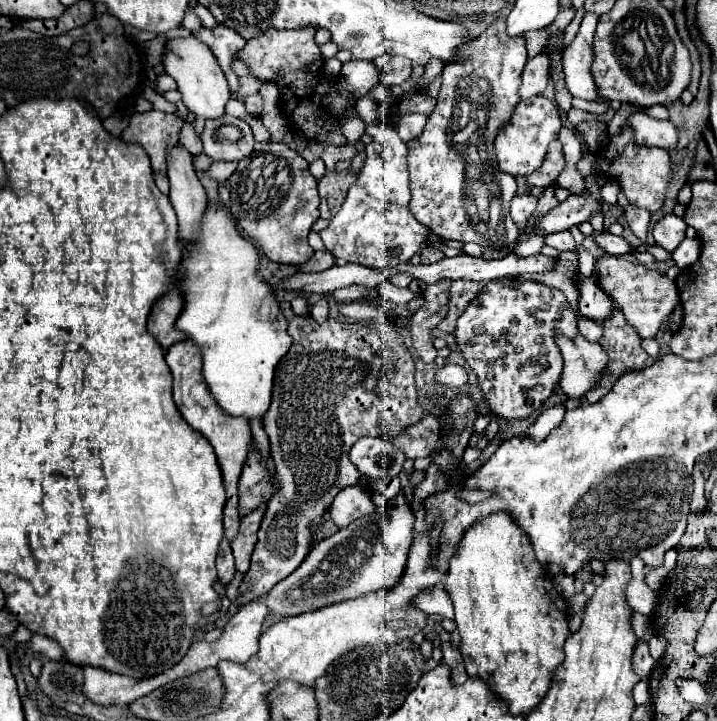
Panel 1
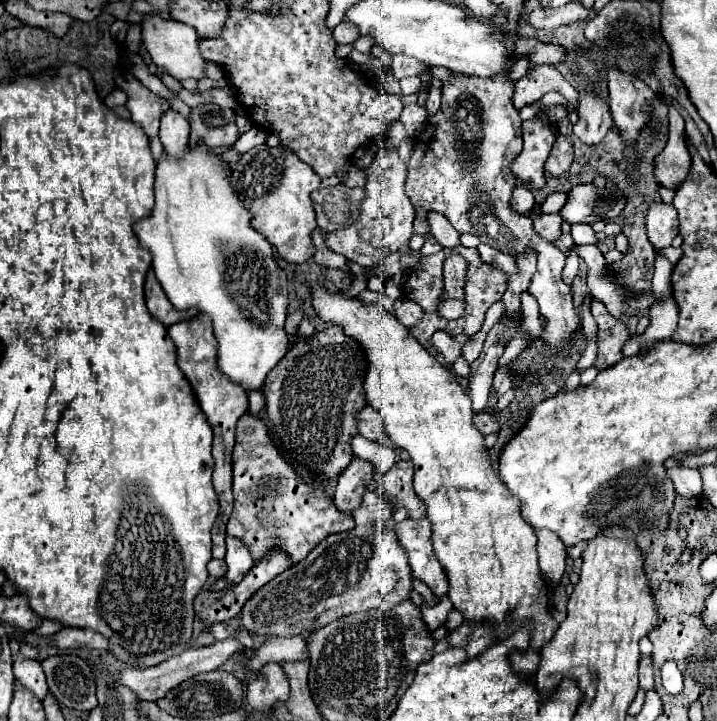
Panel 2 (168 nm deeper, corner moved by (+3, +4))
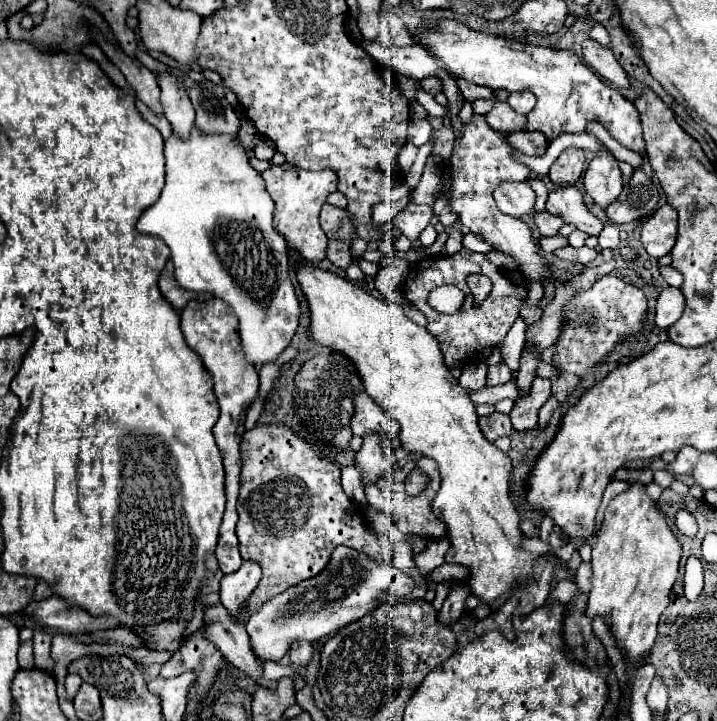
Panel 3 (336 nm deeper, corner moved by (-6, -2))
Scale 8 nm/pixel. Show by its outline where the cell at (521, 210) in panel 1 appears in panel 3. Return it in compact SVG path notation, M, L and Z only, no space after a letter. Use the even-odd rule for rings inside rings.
M501 183L495 189L495 201L503 213L525 217L533 213L535 191L529 183Z

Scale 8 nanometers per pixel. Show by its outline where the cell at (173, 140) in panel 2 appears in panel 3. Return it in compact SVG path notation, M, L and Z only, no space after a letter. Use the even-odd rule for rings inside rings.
M159 73L157 79L161 87L161 103L165 109L165 117L171 123L173 133L179 139L189 139L195 123L195 109L187 93L179 87L181 77L173 77L171 73Z

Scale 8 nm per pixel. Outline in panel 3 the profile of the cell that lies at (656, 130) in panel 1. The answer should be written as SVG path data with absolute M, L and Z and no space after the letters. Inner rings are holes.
M585 39L581 43L581 53L583 53L583 61L593 67L601 77L605 77L609 83L621 87L621 89L629 89L629 75L625 73L625 69L619 65L617 57L613 55L613 51L609 47L599 45L593 39Z

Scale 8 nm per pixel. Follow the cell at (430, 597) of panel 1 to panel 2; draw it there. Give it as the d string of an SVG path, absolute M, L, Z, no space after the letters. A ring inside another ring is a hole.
M366 491L360 507L352 513L356 521L356 529L348 533L338 533L330 535L328 539L320 541L318 547L312 549L312 553L300 561L298 565L292 565L272 581L268 581L262 589L258 589L242 607L240 621L246 625L246 629L252 635L264 635L264 637L290 637L290 633L298 633L294 625L298 621L316 621L316 629L322 625L328 625L344 615L350 615L354 611L360 611L358 607L372 595L388 595L398 589L398 597L394 597L394 603L400 603L402 599L408 597L412 591L412 571L408 565L406 549L396 541L394 529L380 529L378 525L394 525L392 521L392 507L382 503L382 499Z

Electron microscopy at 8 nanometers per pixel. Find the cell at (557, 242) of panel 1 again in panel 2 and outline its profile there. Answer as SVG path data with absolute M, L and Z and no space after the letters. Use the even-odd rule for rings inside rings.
M550 213L550 215L542 215L542 217L538 217L538 221L534 221L534 231L546 241L554 241L562 233L560 225L562 225L560 213Z

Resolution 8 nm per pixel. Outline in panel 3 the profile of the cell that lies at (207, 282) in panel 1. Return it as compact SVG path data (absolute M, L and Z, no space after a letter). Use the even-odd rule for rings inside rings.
M197 127L189 141L181 141L171 135L165 141L165 159L167 183L159 199L139 217L137 229L165 241L171 251L175 281L179 287L193 293L211 293L235 311L245 361L253 367L277 361L295 335L301 309L289 279L289 249L283 235L273 231L275 203L263 189L261 175L249 165L247 153L237 139L231 143L231 139L219 139L219 135L203 135Z

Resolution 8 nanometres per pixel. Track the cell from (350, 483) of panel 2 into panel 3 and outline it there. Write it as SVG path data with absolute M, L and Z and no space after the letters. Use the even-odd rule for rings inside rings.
M379 435L363 439L363 447L355 455L355 465L359 467L363 485L373 485L383 479L391 463L395 463L395 455L389 447L389 439L379 439Z

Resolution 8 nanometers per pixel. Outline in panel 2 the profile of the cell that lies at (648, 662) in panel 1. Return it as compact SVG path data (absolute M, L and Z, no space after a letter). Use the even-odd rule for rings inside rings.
M650 657L640 659L640 687L644 691L654 689L654 669L652 669L652 659Z

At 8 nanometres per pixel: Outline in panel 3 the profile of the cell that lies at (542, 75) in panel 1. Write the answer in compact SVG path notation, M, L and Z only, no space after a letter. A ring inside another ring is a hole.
M519 91L519 93L511 93L507 103L511 105L511 109L515 113L521 113L521 115L527 115L529 111L533 111L535 107L535 95L531 91Z

